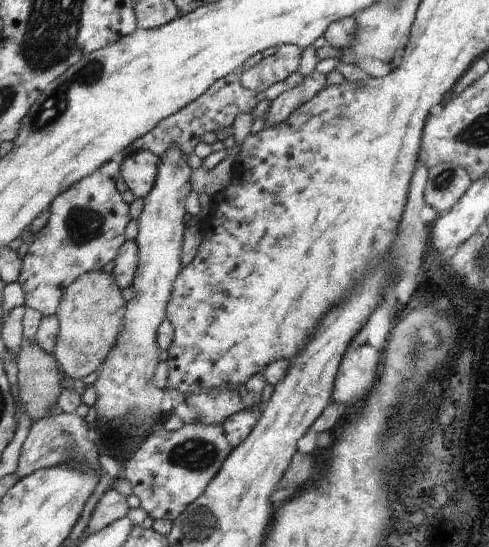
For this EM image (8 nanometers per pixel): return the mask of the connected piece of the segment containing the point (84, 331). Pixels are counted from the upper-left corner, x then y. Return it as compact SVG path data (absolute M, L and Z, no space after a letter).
M102 270L85 273L65 292L57 313L60 333L54 349L54 355L65 375L76 379L92 375L101 369L116 347L127 312L127 301L122 297L120 289L114 273Z

